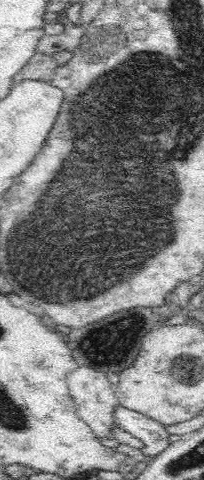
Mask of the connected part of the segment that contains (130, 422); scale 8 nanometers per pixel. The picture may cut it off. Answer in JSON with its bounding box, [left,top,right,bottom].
[114,404,171,458]

